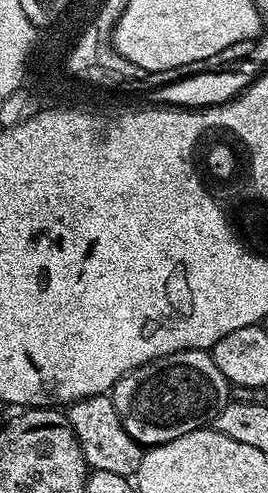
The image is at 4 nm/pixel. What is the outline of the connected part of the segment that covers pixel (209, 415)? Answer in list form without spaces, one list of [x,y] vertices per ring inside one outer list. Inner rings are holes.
[[[184,348],[181,352],[166,354],[162,358],[138,366],[126,373],[110,393],[114,402],[114,410],[118,410],[118,418],[122,418],[122,426],[130,438],[137,440],[142,446],[165,444],[174,438],[182,438],[182,434],[190,434],[194,430],[211,425],[216,415],[229,404],[228,380],[214,366],[211,351],[202,348]]]

